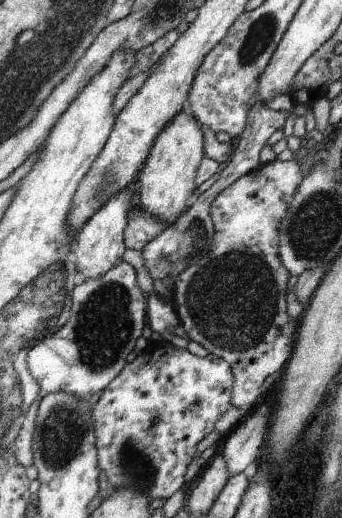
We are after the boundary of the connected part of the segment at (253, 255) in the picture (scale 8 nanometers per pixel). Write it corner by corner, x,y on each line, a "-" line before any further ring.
276,159
260,164
257,169
239,177
233,185
219,193
209,209
214,225
213,247
197,265
191,265
176,275
171,291
171,303
189,339
202,345
210,354
224,359
231,367
234,379
232,410
250,410
262,394
263,381
275,371
283,372
293,353
299,319
291,319
287,313
287,281
290,273
279,257
279,226
297,187
303,181
299,167
295,159

